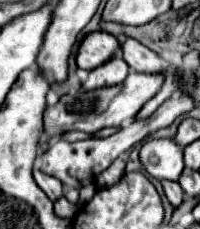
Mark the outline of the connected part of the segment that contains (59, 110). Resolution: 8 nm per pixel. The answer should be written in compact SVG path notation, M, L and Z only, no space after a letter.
M130 72L128 78L112 88L98 88L98 90L90 90L90 92L76 92L76 94L66 94L62 96L62 100L54 106L48 106L44 110L44 138L42 142L50 142L60 138L66 132L88 132L94 134L102 128L108 126L122 126L128 120L134 120L134 116L140 112L140 108L160 90L164 82L162 74L138 74L138 72Z

